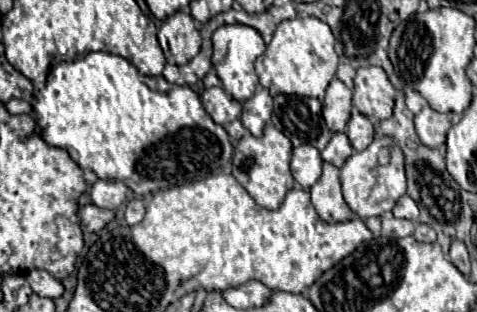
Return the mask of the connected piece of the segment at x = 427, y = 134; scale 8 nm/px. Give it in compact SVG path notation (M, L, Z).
M423 107L419 115L415 115L415 129L423 145L439 147L445 143L445 135L451 127L451 119L431 107Z

